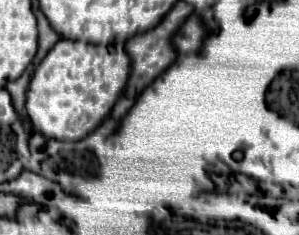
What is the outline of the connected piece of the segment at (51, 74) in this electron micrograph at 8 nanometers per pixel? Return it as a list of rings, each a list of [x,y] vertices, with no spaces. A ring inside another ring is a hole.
[[[60,40],[30,80],[26,100],[28,116],[36,130],[42,130],[48,138],[82,140],[112,112],[128,76],[130,56],[124,44],[98,46],[82,40]]]

